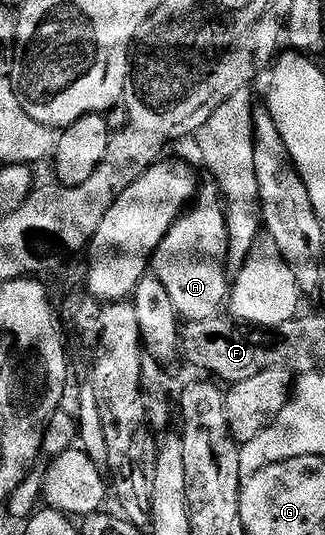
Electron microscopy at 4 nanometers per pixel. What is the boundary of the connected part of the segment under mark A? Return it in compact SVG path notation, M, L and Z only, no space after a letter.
M200 186L193 202L157 245L149 264L150 270L165 285L177 313L187 321L216 318L229 299L229 280L225 260L229 253L227 208L219 188Z

